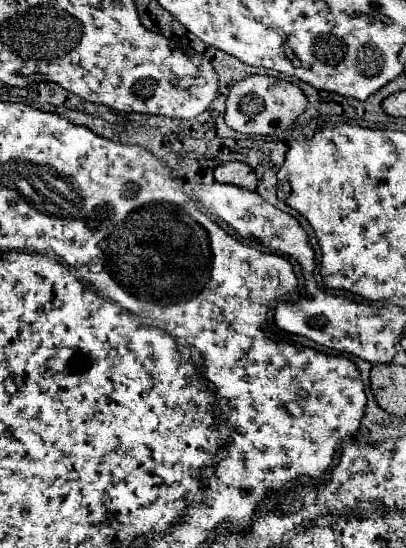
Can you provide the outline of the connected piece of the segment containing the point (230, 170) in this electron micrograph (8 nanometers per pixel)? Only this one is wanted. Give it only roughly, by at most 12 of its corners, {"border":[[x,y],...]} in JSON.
{"border":[[241,161],[223,163],[213,175],[249,191],[257,187],[255,171]]}

